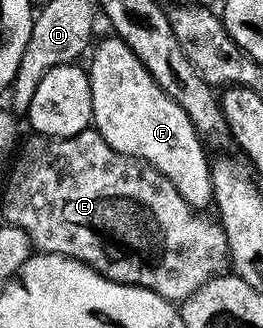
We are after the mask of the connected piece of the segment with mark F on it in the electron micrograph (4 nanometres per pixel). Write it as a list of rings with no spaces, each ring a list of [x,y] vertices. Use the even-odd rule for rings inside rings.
[[[109,36],[98,47],[93,47],[88,73],[92,88],[93,129],[98,131],[110,147],[126,158],[146,163],[158,170],[195,208],[206,208],[214,201],[214,185],[210,168],[211,159],[206,159],[207,147],[195,130],[188,112],[176,104],[152,80],[148,68],[140,64],[136,52],[116,36]]]

